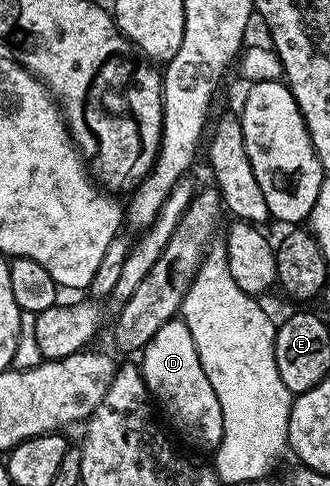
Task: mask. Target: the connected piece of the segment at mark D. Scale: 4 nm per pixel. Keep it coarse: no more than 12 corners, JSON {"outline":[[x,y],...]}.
{"outline":[[186,322],[164,323],[141,350],[157,408],[194,449],[224,435]]}

